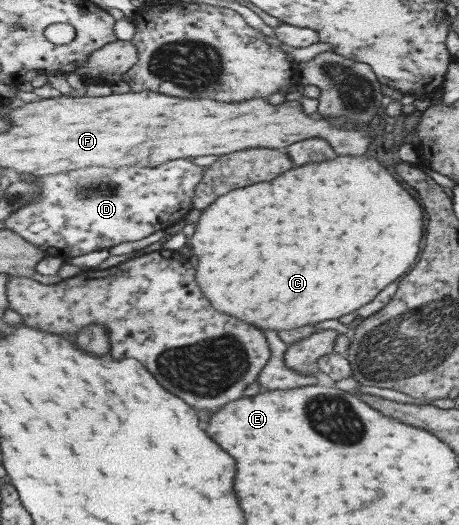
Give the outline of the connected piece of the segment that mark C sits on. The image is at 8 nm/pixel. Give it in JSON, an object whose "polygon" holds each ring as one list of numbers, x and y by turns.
{"polygon":[[352,154,352,157,338,157,334,161,310,163,298,169,290,169,282,173,282,177,276,177,270,183,249,185,220,196,210,207,201,211,190,243,200,265,200,287,204,289,204,293,208,293,208,297,212,297,212,305,216,305,216,309,236,319,248,321,256,327,279,332,305,325,331,325,339,317,348,315,349,312,358,313,360,308,374,301,380,291,384,291,390,283,394,283,398,277,408,273,412,265,418,261,418,255,421,255,420,251,422,251,422,239,424,239,422,223,424,223,422,207,382,163,372,157,367,158,364,155,354,157]]}

